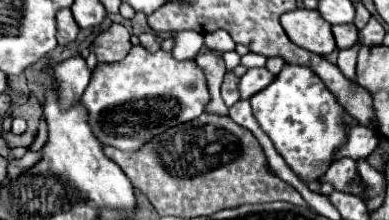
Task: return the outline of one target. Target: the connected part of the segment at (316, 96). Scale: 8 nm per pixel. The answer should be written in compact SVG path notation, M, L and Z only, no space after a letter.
M285 64L285 68L281 70L281 74L261 92L257 92L251 100L251 108L253 114L257 118L257 122L261 124L261 128L267 132L267 136L273 140L277 152L285 158L287 166L291 166L291 170L303 180L303 182L311 182L311 180L319 180L321 174L325 174L325 170L331 164L333 152L345 142L345 122L341 118L343 106L339 104L337 96L333 96L333 92L321 82L321 78L307 66L293 66L293 64Z

